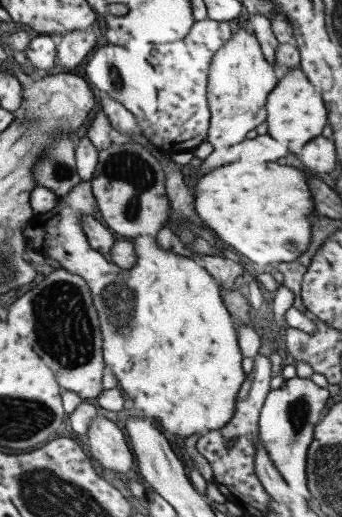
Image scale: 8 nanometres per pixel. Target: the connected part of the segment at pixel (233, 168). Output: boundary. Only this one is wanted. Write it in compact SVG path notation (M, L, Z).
M229 163L223 167L215 167L205 175L195 177L195 211L201 219L201 223L209 227L211 235L236 251L241 257L250 261L259 269L279 262L296 260L305 251L309 239L311 239L311 213L313 209L313 197L305 183L305 174L287 165L277 163L263 163L263 165L251 165L251 163Z

